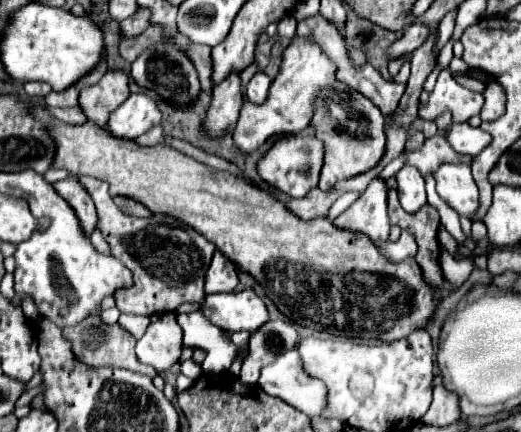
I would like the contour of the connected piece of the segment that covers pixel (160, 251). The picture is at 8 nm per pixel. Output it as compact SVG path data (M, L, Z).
M76 176L84 190L92 196L98 212L98 230L110 244L112 256L118 258L132 272L132 286L118 288L114 292L116 308L122 314L164 314L174 312L184 302L198 302L204 298L204 274L216 252L216 246L198 234L186 222L152 214L148 218L136 218L124 214L108 194L108 184L92 176Z

